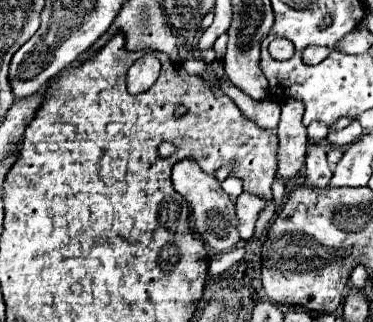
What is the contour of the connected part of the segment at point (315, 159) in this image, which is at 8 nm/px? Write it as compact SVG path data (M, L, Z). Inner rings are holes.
M308 143L306 149L306 183L314 187L326 187L332 171L326 161L326 147L322 143Z

